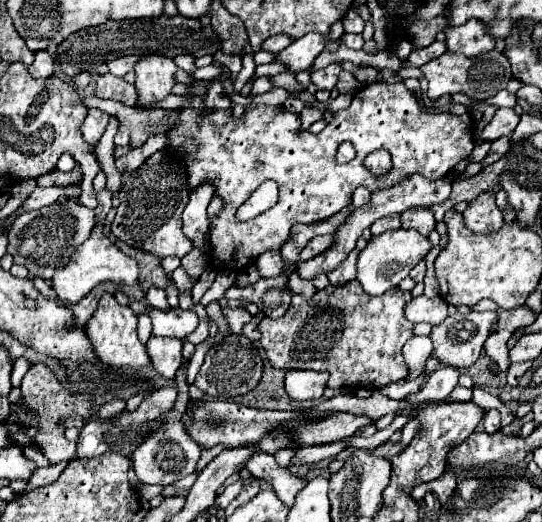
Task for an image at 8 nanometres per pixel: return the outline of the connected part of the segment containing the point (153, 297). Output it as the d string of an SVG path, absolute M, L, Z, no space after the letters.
M150 287L148 293L146 293L146 301L152 305L152 307L158 307L158 309L168 309L168 297L166 297L166 291L160 289L160 287Z

